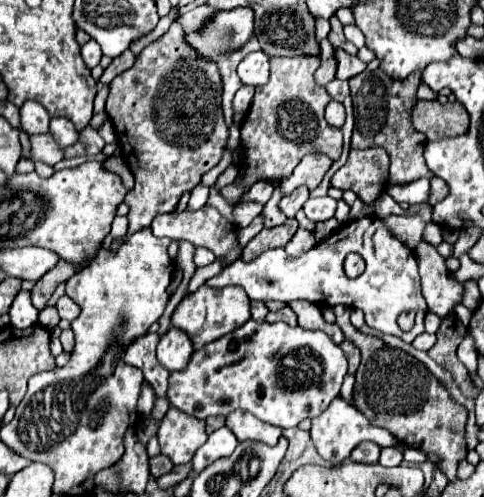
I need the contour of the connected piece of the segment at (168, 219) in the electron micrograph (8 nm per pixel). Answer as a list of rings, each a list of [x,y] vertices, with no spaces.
[[[204,205],[198,211],[182,211],[182,213],[160,214],[152,221],[152,231],[156,237],[170,237],[172,241],[186,239],[198,247],[206,247],[214,253],[216,258],[224,258],[226,266],[230,265],[234,259],[240,257],[242,249],[238,247],[237,229],[225,219],[214,207]]]

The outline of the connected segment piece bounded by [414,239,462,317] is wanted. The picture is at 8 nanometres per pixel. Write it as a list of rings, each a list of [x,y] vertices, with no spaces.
[[[424,239],[414,249],[414,255],[418,261],[422,293],[426,297],[428,309],[440,317],[446,317],[446,313],[452,313],[454,305],[462,299],[462,283],[450,279],[444,257]]]

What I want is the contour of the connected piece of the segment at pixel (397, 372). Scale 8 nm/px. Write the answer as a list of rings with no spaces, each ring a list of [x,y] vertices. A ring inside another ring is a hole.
[[[338,305],[332,307],[336,323],[344,331],[344,337],[352,341],[362,351],[362,363],[356,373],[354,385],[354,405],[360,409],[374,427],[390,431],[394,437],[408,445],[420,445],[420,451],[426,455],[436,455],[436,467],[448,477],[448,481],[458,481],[458,463],[466,457],[466,423],[468,411],[458,405],[432,373],[416,361],[412,355],[406,355],[400,349],[384,345],[378,337],[360,333],[350,323],[350,307]],[[374,355],[374,359],[372,359]]]

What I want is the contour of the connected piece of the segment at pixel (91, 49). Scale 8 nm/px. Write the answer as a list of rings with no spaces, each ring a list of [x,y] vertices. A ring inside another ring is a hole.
[[[88,41],[86,45],[82,45],[82,59],[84,59],[84,63],[92,69],[92,67],[96,67],[98,63],[100,63],[100,59],[102,59],[102,51],[100,51],[100,45],[96,43],[96,41]]]

